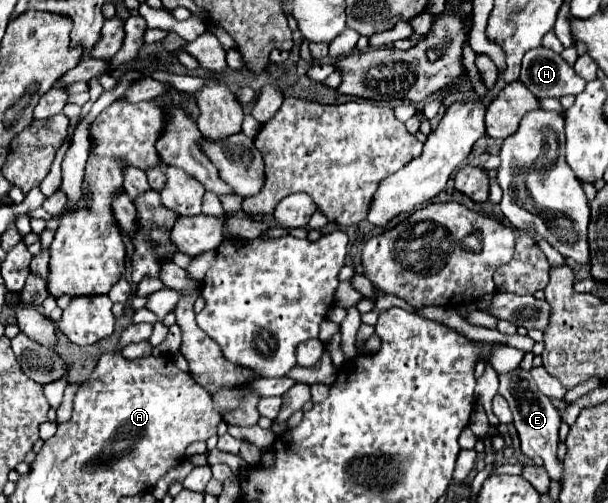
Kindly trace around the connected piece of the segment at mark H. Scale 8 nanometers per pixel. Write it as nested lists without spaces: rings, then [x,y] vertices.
[[[546,47],[530,49],[522,59],[520,81],[538,97],[564,97],[584,91],[586,81],[554,51]]]

